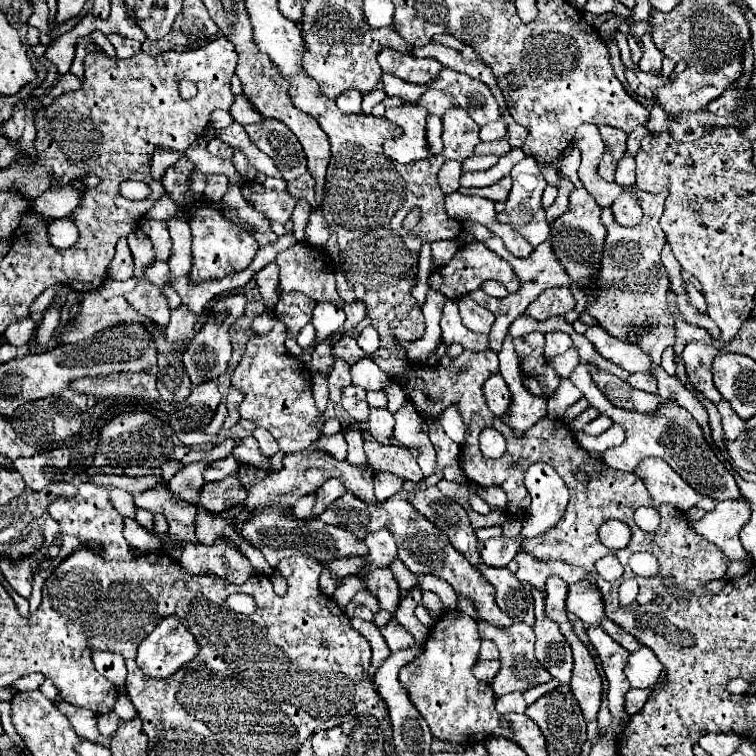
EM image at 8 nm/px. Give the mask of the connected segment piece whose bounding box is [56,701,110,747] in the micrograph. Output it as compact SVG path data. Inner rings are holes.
M58 701L56 703L58 709L70 719L74 731L80 735L80 739L86 739L86 741L92 741L92 743L98 743L102 747L110 747L110 739L102 737L96 729L96 723L94 723L94 713L92 711L86 711L86 709L76 709L72 705L68 705L66 701Z

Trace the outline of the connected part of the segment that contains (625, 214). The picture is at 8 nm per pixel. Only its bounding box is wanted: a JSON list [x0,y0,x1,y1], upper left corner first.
[612,195,642,227]

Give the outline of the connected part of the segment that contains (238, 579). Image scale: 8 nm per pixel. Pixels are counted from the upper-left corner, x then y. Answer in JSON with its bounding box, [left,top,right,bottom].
[178,537,254,585]

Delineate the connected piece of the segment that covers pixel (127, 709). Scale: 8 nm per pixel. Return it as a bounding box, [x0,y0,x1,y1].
[113,693,138,723]

